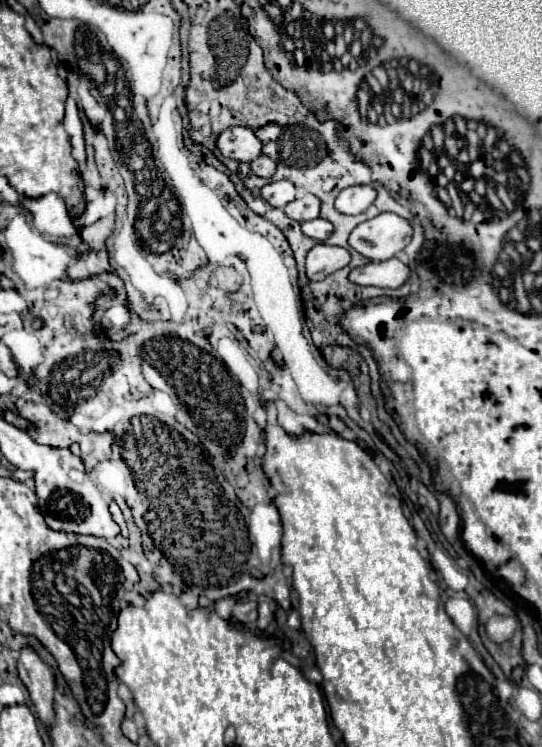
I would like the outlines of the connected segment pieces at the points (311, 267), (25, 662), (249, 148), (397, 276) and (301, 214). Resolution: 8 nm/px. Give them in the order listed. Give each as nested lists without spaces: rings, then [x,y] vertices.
[[[317,243],[307,253],[307,277],[311,281],[321,281],[327,275],[347,267],[349,261],[351,261],[351,253],[347,249],[327,243]]]
[[[23,647],[17,659],[19,679],[27,687],[31,701],[39,719],[49,725],[53,723],[53,695],[55,695],[55,681],[53,671],[47,663],[39,659],[39,655],[31,647]]]
[[[249,127],[225,129],[217,139],[217,147],[223,157],[231,157],[245,163],[251,163],[263,151],[263,143],[255,137],[255,131]]]
[[[391,257],[387,261],[369,261],[363,267],[357,267],[349,273],[349,279],[357,285],[373,285],[397,289],[411,275],[409,265],[405,265],[399,257]]]
[[[301,193],[295,201],[285,205],[285,213],[291,219],[303,223],[303,221],[309,221],[309,219],[317,219],[319,217],[319,207],[321,207],[321,201],[315,195]]]

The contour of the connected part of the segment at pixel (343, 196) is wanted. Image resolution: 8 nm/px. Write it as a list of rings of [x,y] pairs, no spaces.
[[[353,185],[343,189],[335,199],[335,209],[347,215],[363,213],[375,201],[375,189],[371,185]]]

